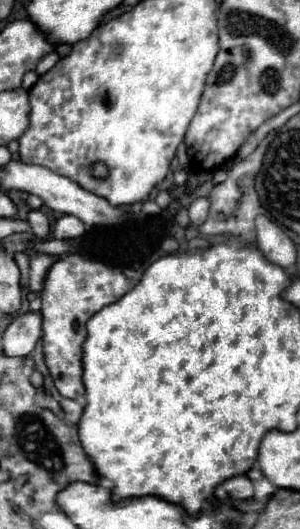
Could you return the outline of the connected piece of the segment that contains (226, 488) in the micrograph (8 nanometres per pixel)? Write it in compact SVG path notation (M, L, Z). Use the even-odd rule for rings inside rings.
M241 475L241 477L233 477L229 481L225 481L223 485L219 485L215 489L215 497L221 501L227 499L253 499L253 483L249 481L249 477Z

